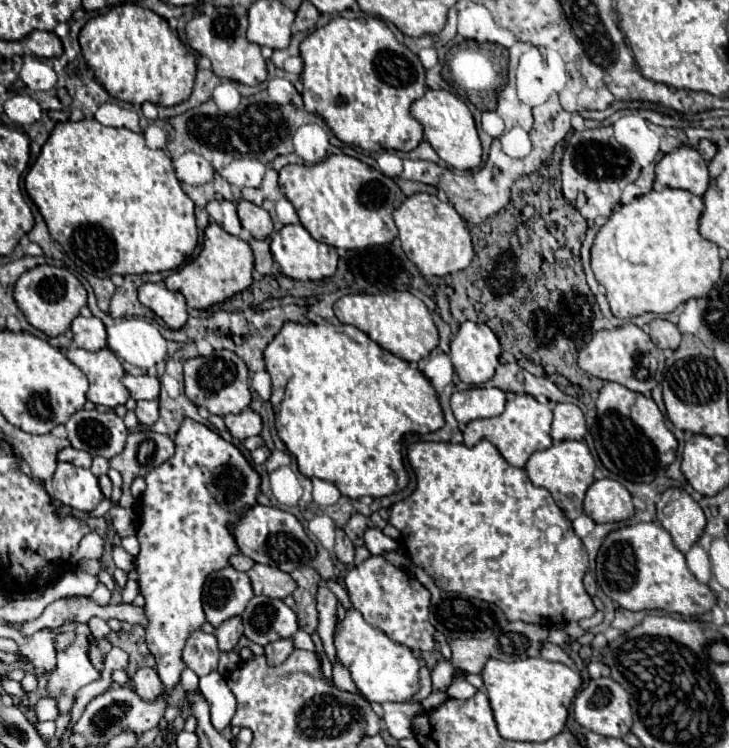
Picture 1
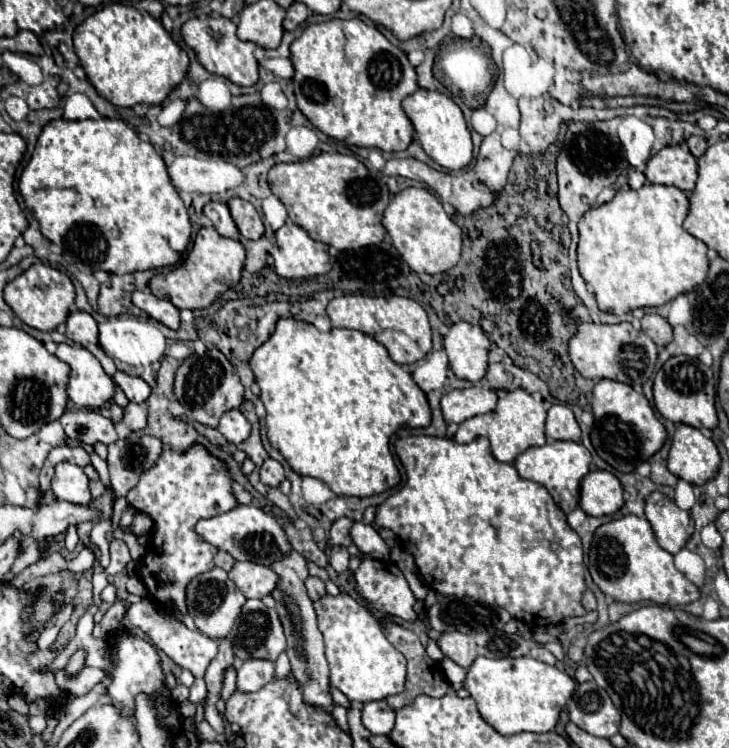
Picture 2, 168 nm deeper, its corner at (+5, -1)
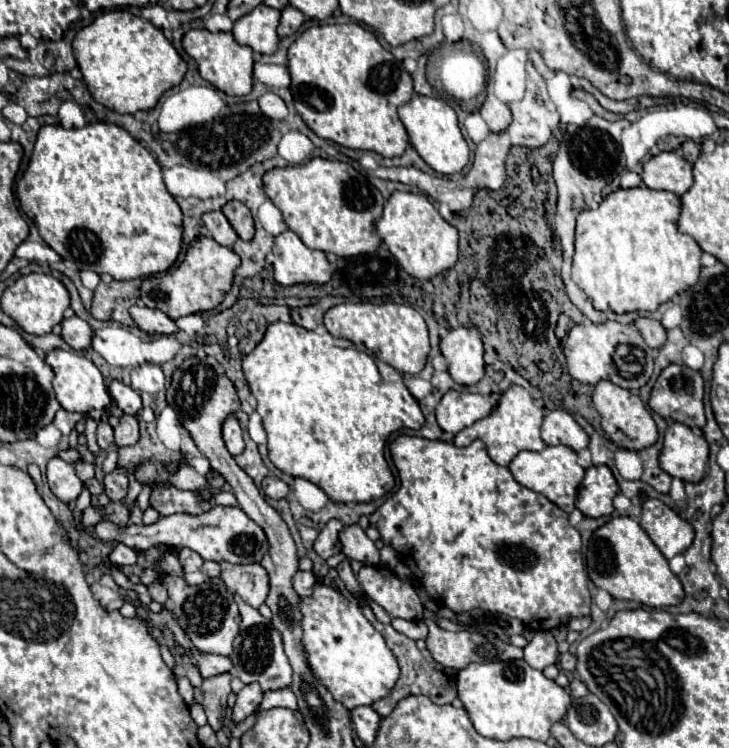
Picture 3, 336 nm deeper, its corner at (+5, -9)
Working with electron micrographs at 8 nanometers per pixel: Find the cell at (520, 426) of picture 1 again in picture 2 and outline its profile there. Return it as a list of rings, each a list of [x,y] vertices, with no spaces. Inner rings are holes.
[[[514,388],[512,392],[506,392],[504,398],[498,400],[496,410],[462,422],[458,432],[454,434],[454,440],[460,444],[466,444],[466,442],[472,442],[476,436],[484,436],[484,432],[486,432],[494,458],[500,462],[512,464],[516,460],[516,456],[522,454],[526,448],[546,444],[544,420],[546,420],[546,410],[524,388]]]

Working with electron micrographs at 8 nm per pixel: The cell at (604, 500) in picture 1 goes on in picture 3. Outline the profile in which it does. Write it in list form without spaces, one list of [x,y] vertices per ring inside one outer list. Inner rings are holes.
[[[592,466],[578,488],[576,508],[588,518],[602,518],[614,512],[614,496],[620,492],[618,482],[608,466]]]

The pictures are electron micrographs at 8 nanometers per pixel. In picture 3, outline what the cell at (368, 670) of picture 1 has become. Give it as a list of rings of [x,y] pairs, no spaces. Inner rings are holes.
[[[318,582],[314,594],[302,598],[300,610],[304,630],[302,644],[308,652],[308,664],[314,676],[332,692],[334,700],[354,710],[358,706],[370,706],[392,692],[400,676],[400,666],[396,658],[392,658],[392,650],[388,650],[384,638],[362,614],[356,598],[346,598],[336,588]]]

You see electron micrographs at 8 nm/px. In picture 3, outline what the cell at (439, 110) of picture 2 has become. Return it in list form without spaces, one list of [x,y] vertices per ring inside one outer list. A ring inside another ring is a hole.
[[[414,94],[408,104],[398,108],[398,116],[400,116],[402,124],[408,130],[410,144],[416,148],[420,158],[434,172],[438,172],[438,174],[456,174],[468,164],[468,158],[470,158],[468,144],[466,144],[466,140],[464,140],[464,136],[458,128],[456,112],[444,100]]]

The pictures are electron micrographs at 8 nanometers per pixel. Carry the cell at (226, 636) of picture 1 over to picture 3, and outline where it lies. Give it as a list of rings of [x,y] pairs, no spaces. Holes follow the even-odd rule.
[[[218,674],[216,678],[206,678],[200,686],[200,690],[204,692],[204,702],[202,708],[208,716],[208,724],[212,726],[214,732],[218,732],[224,724],[224,716],[226,716],[226,698],[232,692],[230,690],[230,678],[232,674]]]

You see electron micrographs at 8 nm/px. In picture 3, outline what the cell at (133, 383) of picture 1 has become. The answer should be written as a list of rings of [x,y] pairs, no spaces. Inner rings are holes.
[[[112,380],[112,382],[108,384],[108,392],[110,392],[110,396],[116,400],[118,408],[124,410],[124,414],[136,416],[136,414],[140,412],[140,408],[142,408],[142,398],[140,398],[140,394],[138,394],[136,390],[132,390],[130,386],[122,384],[120,380]]]

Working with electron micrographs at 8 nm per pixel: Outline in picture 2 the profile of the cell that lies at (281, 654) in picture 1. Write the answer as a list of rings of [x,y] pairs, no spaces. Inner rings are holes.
[[[244,662],[238,672],[238,692],[256,692],[274,680],[274,662]]]

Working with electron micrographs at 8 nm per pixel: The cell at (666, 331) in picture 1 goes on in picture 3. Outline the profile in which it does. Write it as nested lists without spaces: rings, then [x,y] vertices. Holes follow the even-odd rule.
[[[638,318],[634,324],[636,324],[638,332],[642,334],[644,342],[646,342],[650,348],[658,350],[660,346],[664,346],[666,330],[664,330],[664,326],[662,326],[658,320],[652,320],[652,318]]]

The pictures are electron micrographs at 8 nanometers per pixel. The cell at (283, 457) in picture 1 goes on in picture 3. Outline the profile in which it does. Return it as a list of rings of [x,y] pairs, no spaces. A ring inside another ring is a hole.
[[[266,476],[264,482],[262,482],[262,490],[264,490],[264,494],[266,494],[268,498],[280,500],[280,498],[286,498],[286,494],[288,494],[290,488],[288,488],[288,484],[282,482],[280,478],[276,478],[276,476]]]

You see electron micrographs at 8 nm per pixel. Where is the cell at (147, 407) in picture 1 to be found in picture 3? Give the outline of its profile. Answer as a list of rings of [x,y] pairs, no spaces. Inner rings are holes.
[[[122,416],[120,424],[114,428],[114,442],[118,446],[132,446],[136,444],[140,438],[140,430],[138,430],[138,418],[136,416]]]

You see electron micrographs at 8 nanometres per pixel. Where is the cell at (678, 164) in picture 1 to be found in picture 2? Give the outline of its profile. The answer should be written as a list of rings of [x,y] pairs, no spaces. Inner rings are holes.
[[[686,144],[666,146],[648,160],[644,176],[652,184],[668,184],[692,192],[698,178],[698,164]]]

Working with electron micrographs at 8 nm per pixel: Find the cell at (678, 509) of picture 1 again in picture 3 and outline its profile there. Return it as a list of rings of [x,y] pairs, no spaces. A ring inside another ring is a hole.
[[[660,500],[642,504],[640,526],[668,560],[688,550],[694,538],[694,528]]]

